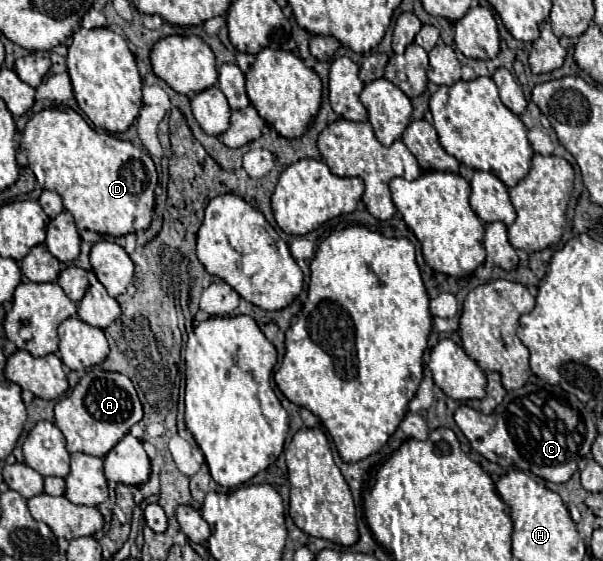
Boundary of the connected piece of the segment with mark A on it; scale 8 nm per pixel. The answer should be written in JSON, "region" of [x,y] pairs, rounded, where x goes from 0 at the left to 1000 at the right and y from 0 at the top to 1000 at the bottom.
{"region":[[[144,661],[128,690],[98,711],[91,722],[91,758],[111,783],[114,807],[144,807],[158,815],[174,815],[194,786],[214,772],[214,765],[237,743],[237,725],[231,718],[227,697],[214,672],[204,665],[181,661]]]}

